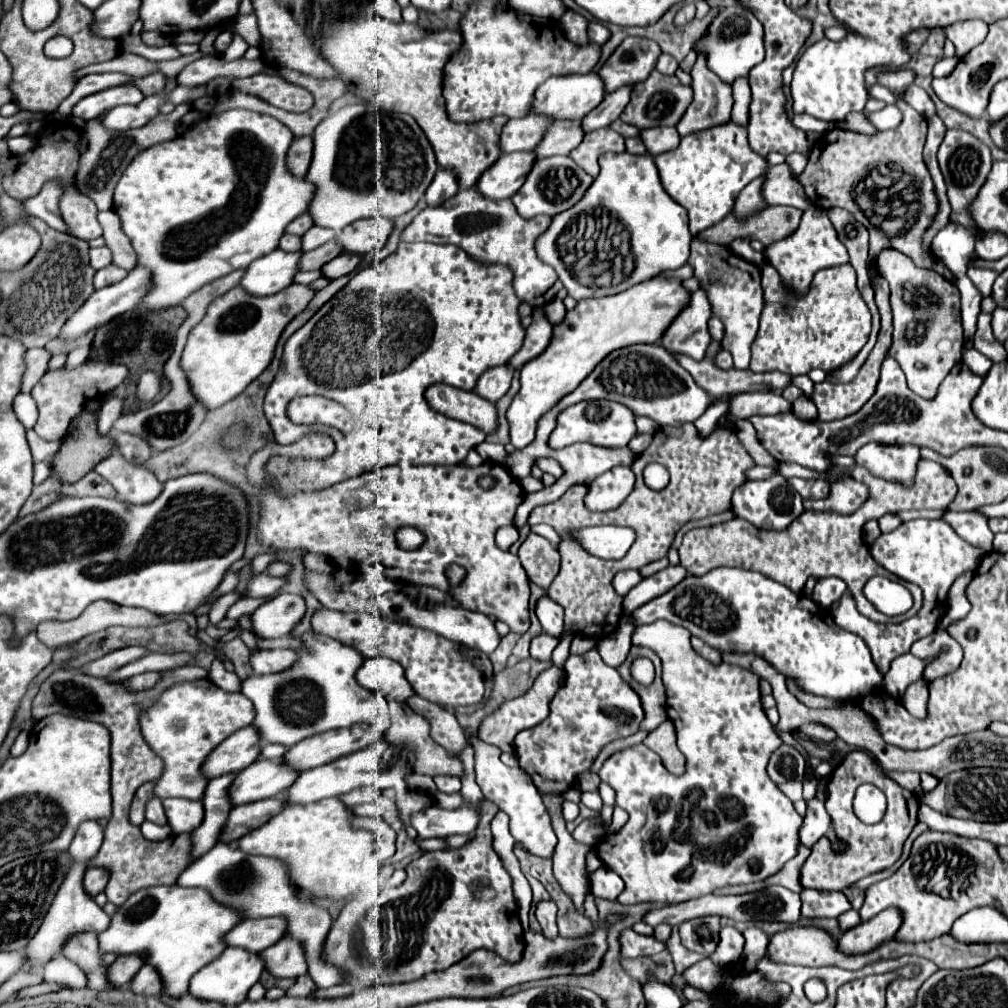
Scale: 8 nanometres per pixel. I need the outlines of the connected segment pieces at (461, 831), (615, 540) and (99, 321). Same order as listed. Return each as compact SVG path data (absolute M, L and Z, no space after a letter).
M471 745L463 751L463 787L461 797L463 805L457 809L441 809L441 807L429 807L425 811L415 813L411 825L415 827L419 839L431 839L431 837L449 837L449 835L469 835L475 833L481 811L479 805L485 801L479 785L475 783L473 773L473 749Z
M583 527L571 531L571 537L599 559L621 559L635 541L635 531L629 527Z
M139 265L139 267L135 267L133 271L129 271L129 275L127 275L123 281L119 281L119 283L115 283L115 285L107 285L107 287L103 287L103 289L97 289L97 291L85 301L85 305L83 305L81 309L77 309L75 315L65 323L65 327L63 327L61 335L59 335L59 339L77 339L77 337L83 335L85 331L89 331L89 329L93 329L93 327L105 325L105 323L111 321L113 317L123 315L125 311L135 309L135 307L143 301L143 297L145 297L149 291L151 291L151 273L147 271L147 267L141 267L141 265Z

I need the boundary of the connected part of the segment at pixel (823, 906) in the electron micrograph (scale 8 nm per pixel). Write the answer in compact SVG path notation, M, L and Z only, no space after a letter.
M803 889L801 891L801 915L803 917L839 917L841 913L851 909L851 903L847 897L841 893L837 895L835 891L811 891Z

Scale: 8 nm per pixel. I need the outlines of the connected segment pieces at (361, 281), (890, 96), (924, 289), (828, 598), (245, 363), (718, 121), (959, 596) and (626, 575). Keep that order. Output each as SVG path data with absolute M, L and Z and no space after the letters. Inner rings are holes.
M403 241L403 243L399 243L399 249L393 255L389 255L385 261L355 273L353 279L331 301L327 301L313 315L313 319L309 319L295 335L289 337L289 341L285 343L285 351L283 351L283 361L281 361L279 373L275 375L273 383L267 389L267 395L265 395L265 415L269 419L269 425L271 425L273 433L275 433L275 441L279 441L279 445L291 445L291 443L299 441L303 435L307 435L307 428L330 435L335 443L333 455L323 459L323 461L305 461L305 459L303 461L293 461L293 459L283 459L283 457L271 459L269 465L267 465L267 471L269 471L269 477L273 477L273 481L277 481L277 489L281 493L295 493L299 489L301 491L319 491L319 489L325 489L325 487L329 487L333 483L339 483L343 479L351 479L351 477L357 477L361 473L369 473L369 471L375 471L375 469L381 469L381 467L387 467L387 465L397 465L397 463L409 463L409 465L457 465L457 463L461 463L471 449L475 449L479 443L485 441L485 433L475 429L475 427L471 427L471 425L467 425L467 423L461 423L461 421L455 421L455 419L447 419L445 415L433 411L427 405L427 401L425 401L425 389L435 385L435 383L445 383L445 385L459 387L459 389L475 389L477 379L487 369L499 367L499 365L507 365L509 359L521 349L523 337L525 337L525 329L523 329L521 317L519 317L519 305L521 305L521 301L519 301L519 297L513 291L513 273L511 273L511 269L507 269L507 265L483 265L483 263L471 259L463 249L453 247L453 245L405 243ZM299 395L321 395L321 397L327 397L327 399L333 399L333 401L345 405L347 413L351 415L351 421L361 421L361 429L346 435L334 427L327 427L325 425L293 425L287 419L285 407L287 407L287 403L293 397L299 397Z
M879 84L868 90L868 94L870 97L885 101L887 105L893 105L893 103L897 103L897 97L895 96L895 93L891 93L887 87Z
M903 255L903 325L899 327L899 337L893 337L891 357L897 359L901 369L907 375L907 385L913 393L923 399L933 399L941 381L947 373L961 361L963 351L963 327L961 327L961 307L959 307L959 289L943 279L931 269L919 269L907 255Z
M825 577L825 579L817 581L815 591L813 591L813 601L817 605L823 605L825 609L831 609L831 605L835 601L839 601L845 591L847 591L845 581L837 579L837 577Z
M293 283L267 297L251 297L243 287L235 287L231 293L217 297L209 305L205 319L189 333L181 359L195 397L207 409L215 409L243 393L243 389L267 369L283 329L309 305L315 293L311 285Z
M697 57L693 67L693 103L689 105L683 121L679 121L677 131L681 137L723 125L731 119L733 93L731 85L725 85L715 73L705 65L705 57Z
M963 573L951 587L949 591L949 609L943 617L943 621L939 621L939 629L947 629L951 623L963 619L967 613L969 613L969 603L967 603L967 597L965 597L965 587L967 583L971 581L971 573Z
M621 571L621 573L617 573L615 575L615 579L613 579L613 589L619 593L619 595L625 595L631 587L635 587L637 583L641 581L641 575L639 575L639 571Z

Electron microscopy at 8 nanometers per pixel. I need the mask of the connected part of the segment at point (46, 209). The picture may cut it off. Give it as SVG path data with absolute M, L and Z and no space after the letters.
M52 180L45 185L50 185L50 191L42 190L35 197L23 201L23 207L25 207L27 213L47 221L49 227L53 227L61 233L69 233L69 229L67 229L67 225L65 225L65 221L61 219L61 213L59 213L59 199L65 193L63 183L59 180Z

